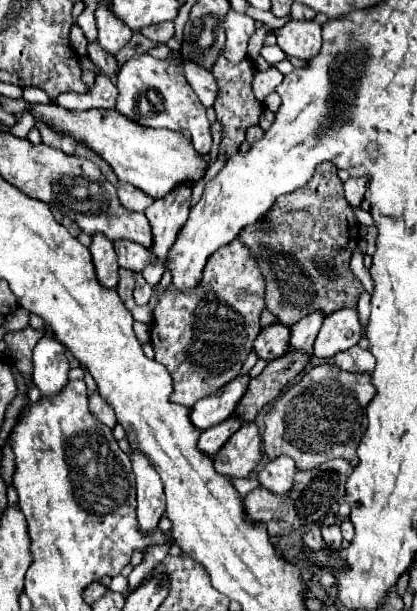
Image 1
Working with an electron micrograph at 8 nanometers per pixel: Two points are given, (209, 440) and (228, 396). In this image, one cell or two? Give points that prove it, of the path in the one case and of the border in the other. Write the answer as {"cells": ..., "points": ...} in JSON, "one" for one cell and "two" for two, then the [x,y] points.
{"cells":"two","points":[[203,431],[216,424],[220,424],[220,422],[227,420],[235,413]]}

